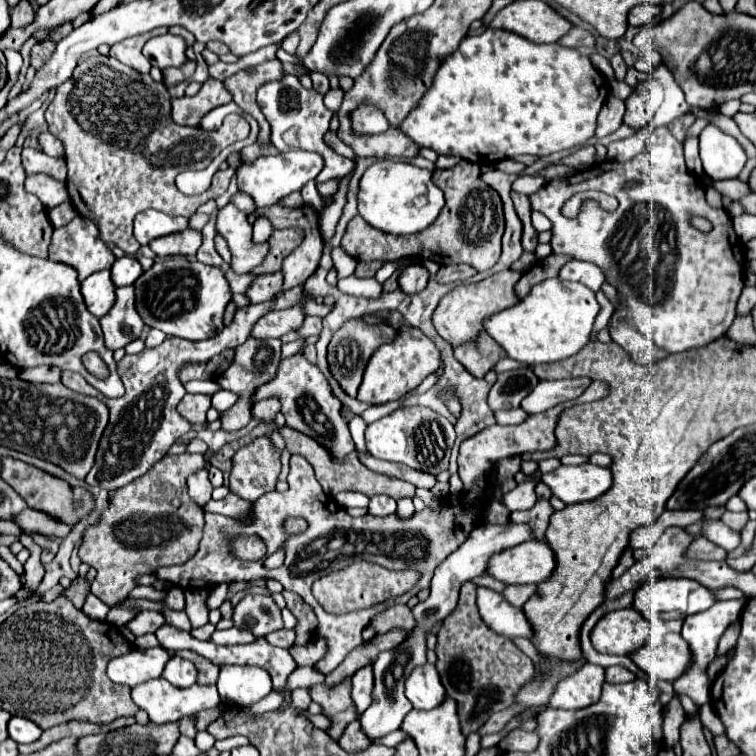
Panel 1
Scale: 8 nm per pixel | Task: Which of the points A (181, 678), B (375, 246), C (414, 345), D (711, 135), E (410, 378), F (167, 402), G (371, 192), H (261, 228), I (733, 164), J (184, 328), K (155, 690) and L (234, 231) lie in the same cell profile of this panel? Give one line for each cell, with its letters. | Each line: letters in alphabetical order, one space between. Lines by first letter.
A
B
C E
D I
F
G
H
J
K
L

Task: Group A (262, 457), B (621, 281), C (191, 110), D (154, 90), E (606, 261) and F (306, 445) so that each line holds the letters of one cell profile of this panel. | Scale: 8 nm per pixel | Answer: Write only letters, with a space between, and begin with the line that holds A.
A
B E
C
D
F

